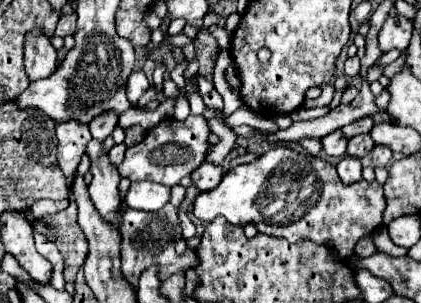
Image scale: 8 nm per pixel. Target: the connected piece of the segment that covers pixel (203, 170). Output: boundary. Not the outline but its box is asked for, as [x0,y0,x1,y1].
[191,164,223,192]

